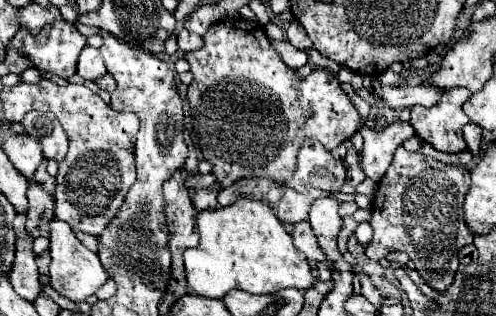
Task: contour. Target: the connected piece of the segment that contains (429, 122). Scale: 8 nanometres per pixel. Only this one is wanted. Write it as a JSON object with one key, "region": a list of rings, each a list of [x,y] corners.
{"region":[[[451,89],[435,107],[413,107],[411,109],[411,127],[415,135],[433,145],[437,151],[445,153],[459,153],[467,149],[461,129],[469,123],[467,115],[463,113],[461,105],[471,97],[467,89]]]}

